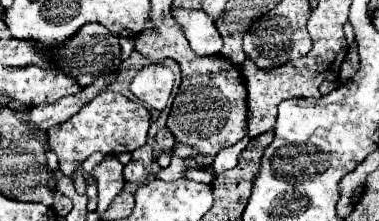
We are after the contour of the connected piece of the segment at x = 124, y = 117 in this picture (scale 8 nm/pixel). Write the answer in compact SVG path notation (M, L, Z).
M101 92L73 118L55 128L49 128L49 150L57 154L61 162L61 172L65 176L71 176L81 166L81 162L89 158L93 152L121 154L141 148L147 140L150 124L151 116L145 106L121 96L120 93Z

